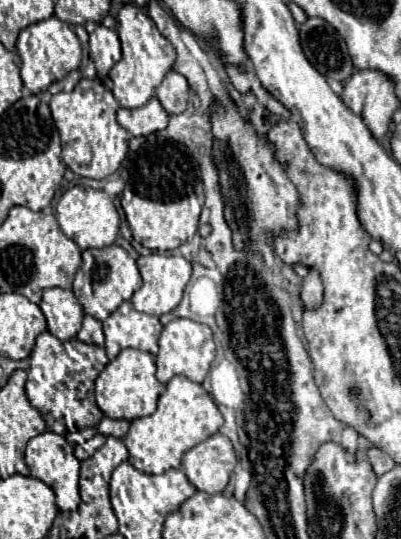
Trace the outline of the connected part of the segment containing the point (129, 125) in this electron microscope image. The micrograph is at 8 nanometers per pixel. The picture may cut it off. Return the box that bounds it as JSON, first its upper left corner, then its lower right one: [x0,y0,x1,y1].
[118,97,168,137]

